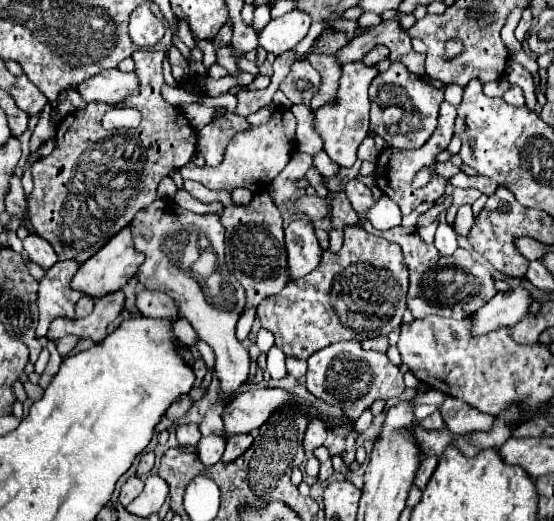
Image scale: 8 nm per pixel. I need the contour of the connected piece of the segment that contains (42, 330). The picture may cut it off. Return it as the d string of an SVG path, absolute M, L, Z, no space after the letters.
M57 262L53 264L45 276L39 280L39 324L35 330L35 338L47 336L49 324L55 318L73 318L75 304L81 298L75 290L71 290L71 278L77 272L77 262Z

